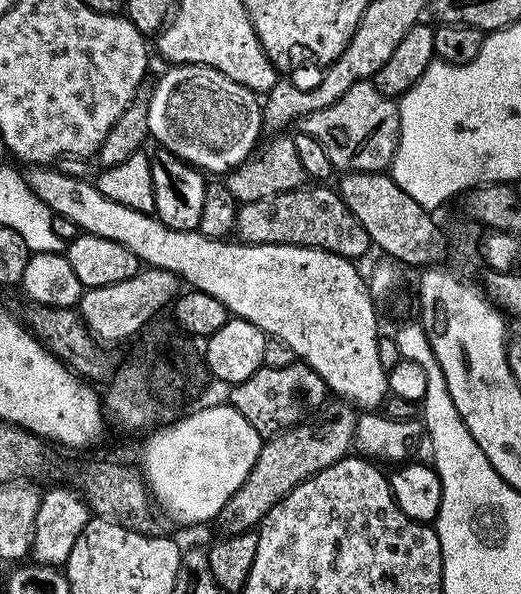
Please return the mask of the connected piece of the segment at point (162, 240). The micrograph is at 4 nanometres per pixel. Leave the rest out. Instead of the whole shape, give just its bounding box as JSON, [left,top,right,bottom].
[28,166,388,410]

